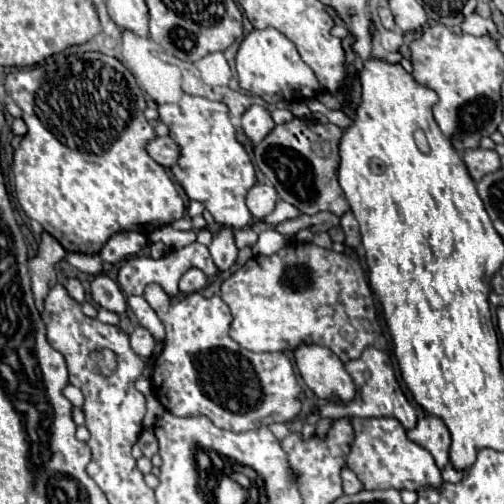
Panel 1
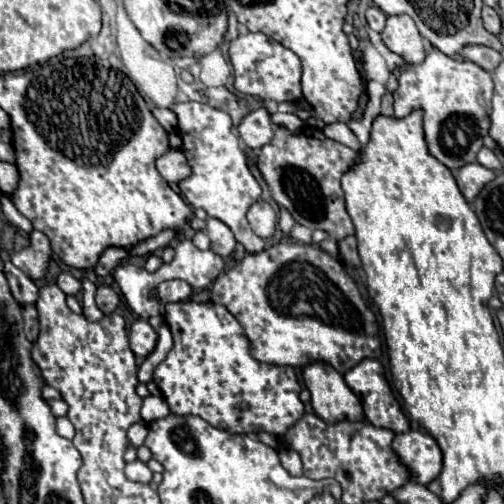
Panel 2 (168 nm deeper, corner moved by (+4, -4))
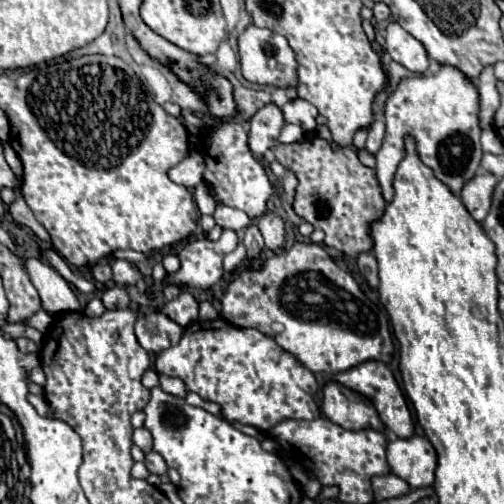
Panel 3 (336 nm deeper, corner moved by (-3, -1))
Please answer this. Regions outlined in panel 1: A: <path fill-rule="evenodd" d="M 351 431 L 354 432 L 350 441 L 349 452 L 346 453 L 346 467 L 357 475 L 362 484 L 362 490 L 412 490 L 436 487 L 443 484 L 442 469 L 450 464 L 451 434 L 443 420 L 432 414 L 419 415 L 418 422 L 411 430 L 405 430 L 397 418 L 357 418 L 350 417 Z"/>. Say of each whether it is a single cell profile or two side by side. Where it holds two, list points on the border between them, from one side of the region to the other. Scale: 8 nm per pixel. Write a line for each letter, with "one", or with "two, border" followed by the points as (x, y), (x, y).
A: two, border (406, 430), (406, 435), (414, 443), (421, 445), (433, 458), (434, 463), (441, 469)

